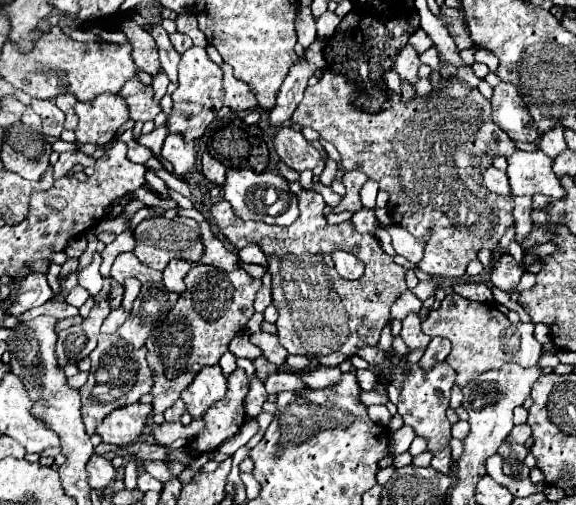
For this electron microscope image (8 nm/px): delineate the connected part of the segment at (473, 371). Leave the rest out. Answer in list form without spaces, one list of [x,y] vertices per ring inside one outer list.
[[[447,294],[441,306],[423,320],[421,328],[431,338],[441,336],[451,340],[453,350],[447,356],[447,362],[457,372],[459,386],[465,386],[479,374],[501,368],[507,362],[517,362],[519,366],[535,366],[541,358],[541,344],[533,336],[535,326],[531,322],[511,324],[507,316],[493,304],[471,302],[459,294]]]

